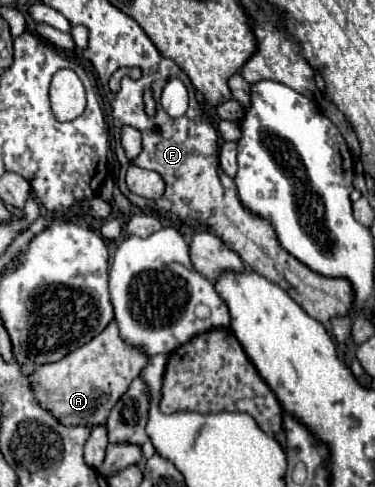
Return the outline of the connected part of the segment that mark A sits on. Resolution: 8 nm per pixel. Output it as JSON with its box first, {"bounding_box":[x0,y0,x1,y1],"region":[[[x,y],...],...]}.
{"bounding_box":[28,322,148,428],"region":[[[110,322],[98,336],[82,348],[70,352],[70,356],[58,360],[58,364],[44,364],[42,368],[36,368],[28,374],[28,382],[38,406],[48,410],[60,424],[82,424],[94,428],[106,424],[106,416],[146,366],[146,360],[148,356],[136,348],[130,348],[130,344],[120,338],[118,326]]]}

